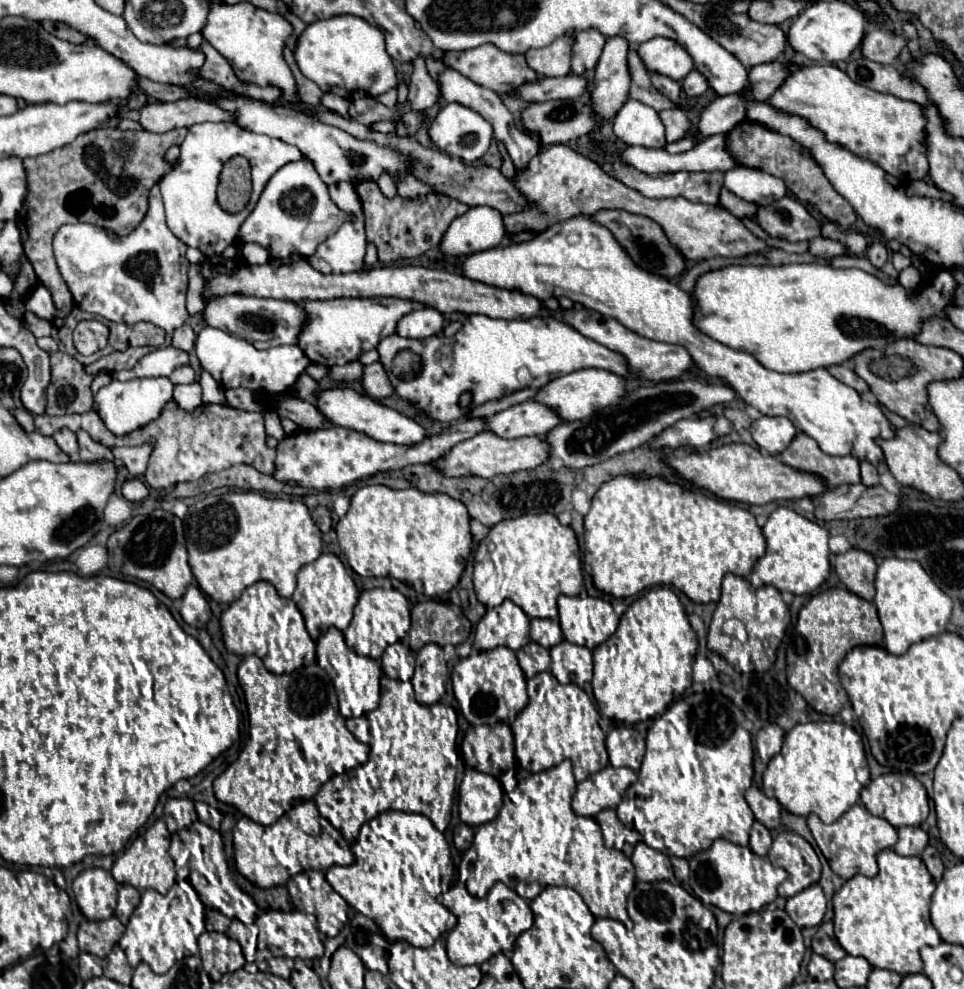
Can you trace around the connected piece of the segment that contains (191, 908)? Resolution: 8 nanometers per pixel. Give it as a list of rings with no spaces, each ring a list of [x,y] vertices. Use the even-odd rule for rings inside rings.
[[[187,880],[176,882],[166,895],[154,889],[142,893],[140,905],[134,909],[120,947],[128,963],[148,963],[154,973],[166,973],[176,961],[199,953],[198,936],[205,931],[205,905]],[[166,939],[166,943],[164,943]],[[176,953],[176,955],[174,955]]]

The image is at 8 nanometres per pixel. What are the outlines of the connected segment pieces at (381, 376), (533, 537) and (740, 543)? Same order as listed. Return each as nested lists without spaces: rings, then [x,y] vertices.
[[[382,363],[366,365],[364,367],[364,375],[362,375],[362,383],[364,383],[366,393],[372,399],[384,399],[384,397],[388,397],[388,395],[394,393],[394,389],[390,385],[390,379],[388,379]]]
[[[522,515],[496,523],[485,545],[476,550],[474,589],[486,607],[498,607],[504,599],[514,601],[528,617],[558,621],[558,595],[578,595],[582,591],[582,563],[576,535],[558,523],[554,515]]]
[[[618,477],[604,483],[592,497],[590,511],[584,517],[584,569],[602,593],[618,599],[632,597],[652,585],[674,585],[694,603],[718,601],[722,577],[726,573],[748,577],[764,551],[762,529],[748,509],[684,489],[660,477]]]

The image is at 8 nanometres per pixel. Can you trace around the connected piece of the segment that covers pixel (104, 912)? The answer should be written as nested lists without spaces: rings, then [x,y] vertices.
[[[86,869],[74,879],[74,895],[80,911],[90,921],[102,921],[114,915],[116,887],[114,877],[104,869]]]

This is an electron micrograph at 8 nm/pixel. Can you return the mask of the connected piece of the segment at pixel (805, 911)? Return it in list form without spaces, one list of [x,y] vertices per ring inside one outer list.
[[[810,885],[808,889],[800,891],[798,895],[790,897],[786,903],[786,913],[798,927],[816,927],[820,925],[826,913],[826,897],[820,885]]]

